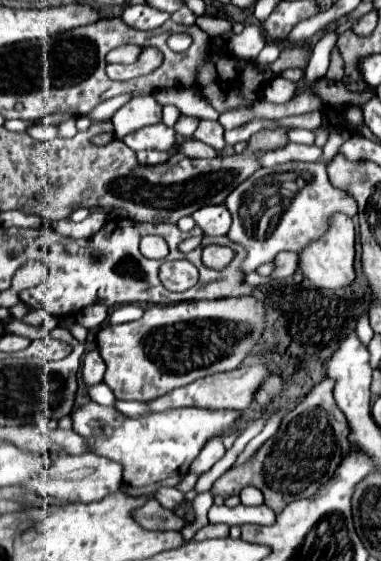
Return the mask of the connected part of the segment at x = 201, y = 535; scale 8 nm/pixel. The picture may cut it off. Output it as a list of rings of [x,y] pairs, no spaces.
[[[206,525],[202,527],[196,535],[194,541],[204,541],[204,539],[212,539],[212,537],[228,537],[228,527],[226,525]]]

